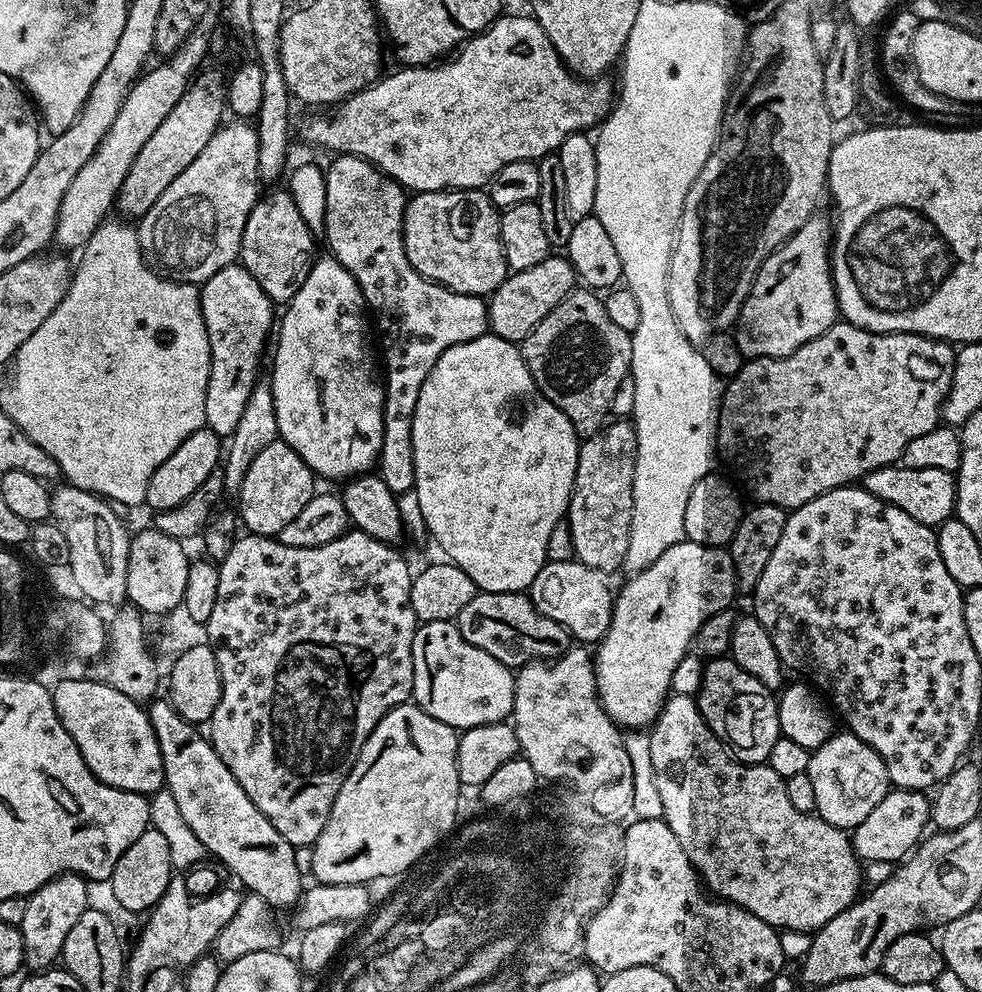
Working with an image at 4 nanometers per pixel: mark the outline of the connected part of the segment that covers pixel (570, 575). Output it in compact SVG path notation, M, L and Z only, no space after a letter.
M552 558L545 561L528 589L528 595L540 613L563 626L577 643L590 646L599 643L612 621L614 592L606 580L605 573L586 567L574 558Z

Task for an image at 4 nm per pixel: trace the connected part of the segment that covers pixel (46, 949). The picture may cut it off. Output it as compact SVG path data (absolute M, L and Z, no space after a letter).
M65 872L46 882L37 892L26 899L26 914L18 926L24 939L24 964L32 970L47 970L60 960L60 951L66 942L66 934L82 918L90 906L88 900L89 881L74 872Z

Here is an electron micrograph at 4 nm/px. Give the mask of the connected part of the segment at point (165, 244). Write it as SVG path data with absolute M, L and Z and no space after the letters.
M248 122L225 123L217 128L210 138L206 150L162 190L162 198L150 206L146 215L140 217L136 233L140 253L153 272L166 280L177 280L180 284L205 284L218 270L237 263L240 255L243 227L256 201L262 195L262 181L258 170L258 146L260 139L255 127Z

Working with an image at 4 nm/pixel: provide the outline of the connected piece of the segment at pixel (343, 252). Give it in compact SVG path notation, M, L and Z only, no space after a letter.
M337 155L332 165L328 166L325 171L326 182L326 208L324 222L324 237L328 242L327 251L330 255L342 264L357 280L358 286L364 295L364 303L370 309L371 319L376 319L376 324L380 327L380 348L378 344L378 352L382 357L382 383L384 388L384 425L382 426L382 448L378 463L378 474L382 478L382 482L386 482L386 486L390 491L397 494L404 491L410 491L416 487L416 479L414 478L414 454L412 453L412 431L414 430L414 406L418 406L418 394L422 394L422 382L426 382L426 374L430 374L430 370L434 370L434 362L438 362L438 358L442 358L442 354L446 354L446 350L450 350L450 346L458 346L463 340L473 340L479 336L485 335L489 331L488 327L488 305L479 296L471 296L470 294L458 294L454 290L450 290L446 286L436 284L432 280L428 280L422 274L418 274L418 270L414 270L414 266L410 266L410 258L406 258L406 246L404 245L404 206L406 203L406 189L403 188L396 180L391 180L370 163L369 160L363 160L357 156L341 156Z

